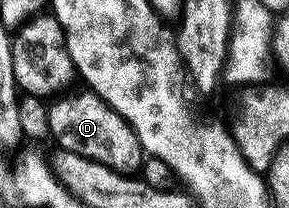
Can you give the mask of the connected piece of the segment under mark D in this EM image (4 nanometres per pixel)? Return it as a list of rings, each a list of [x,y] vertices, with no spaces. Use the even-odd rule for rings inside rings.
[[[82,91],[76,96],[63,94],[50,101],[50,139],[56,140],[62,151],[81,154],[85,159],[101,162],[115,172],[138,173],[144,165],[145,153],[137,134],[129,126],[129,122],[121,118],[121,114],[117,114],[117,110],[110,108],[95,92]]]

